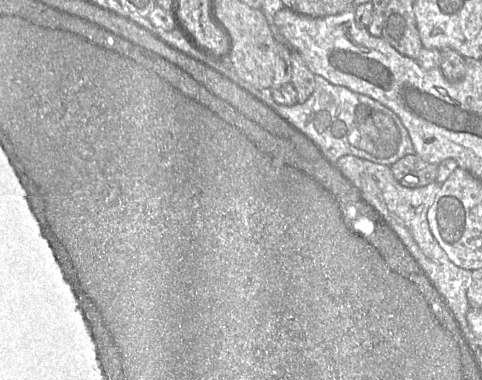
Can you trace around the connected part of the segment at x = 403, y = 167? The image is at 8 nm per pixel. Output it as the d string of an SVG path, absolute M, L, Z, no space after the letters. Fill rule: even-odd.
M416 154L407 155L390 166L394 178L403 186L409 188L420 188L435 182L438 165L424 161Z

